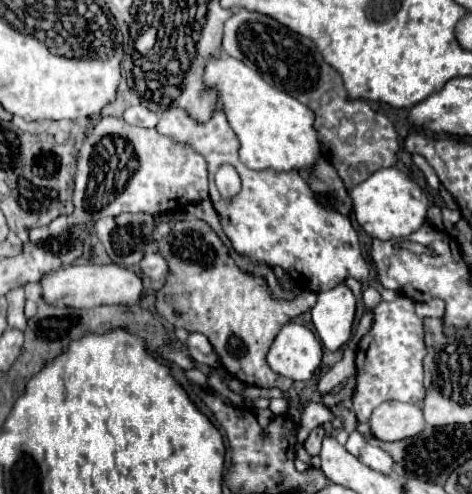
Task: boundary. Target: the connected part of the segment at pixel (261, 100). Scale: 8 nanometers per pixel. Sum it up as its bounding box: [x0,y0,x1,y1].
[203,55,321,173]

